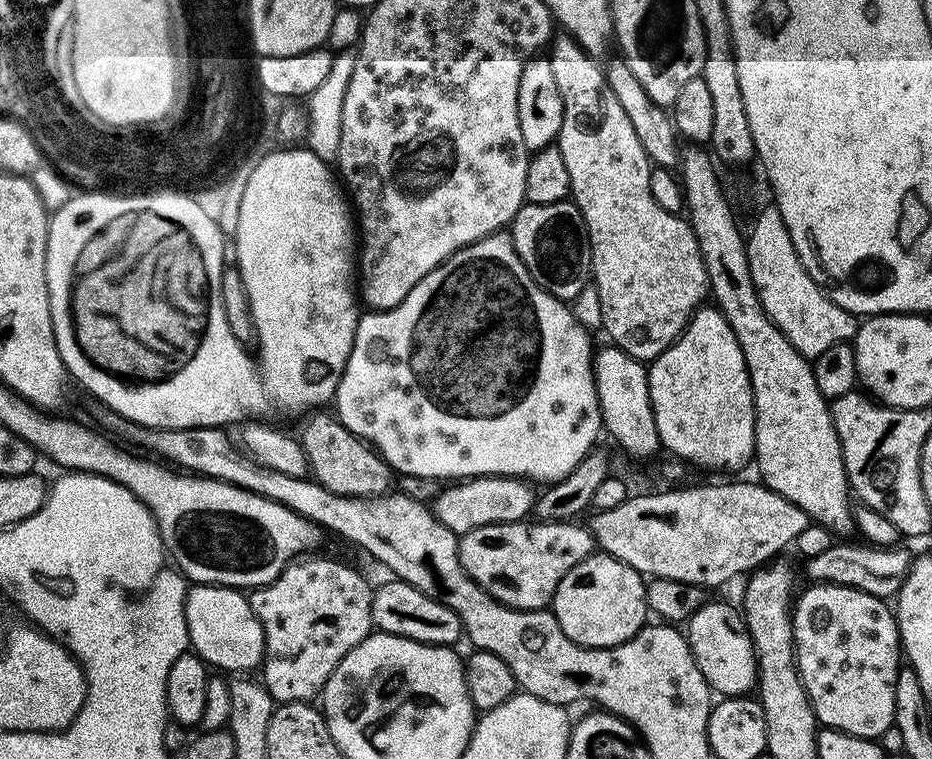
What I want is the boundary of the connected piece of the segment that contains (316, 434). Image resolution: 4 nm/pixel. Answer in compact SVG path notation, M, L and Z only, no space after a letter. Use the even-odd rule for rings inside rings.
M316 410L298 431L300 446L308 459L311 479L336 495L375 497L387 493L394 484L393 469L380 457L375 448L364 443L335 415L327 416L324 410Z

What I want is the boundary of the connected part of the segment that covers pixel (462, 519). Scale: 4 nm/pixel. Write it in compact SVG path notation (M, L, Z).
M479 476L444 489L434 499L434 516L457 536L494 523L523 521L536 506L538 492L529 481L514 476Z

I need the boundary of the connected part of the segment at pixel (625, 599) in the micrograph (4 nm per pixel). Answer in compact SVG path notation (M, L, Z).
M593 554L578 562L558 582L550 611L558 618L562 634L575 644L587 648L618 646L634 638L649 619L645 577L616 557Z

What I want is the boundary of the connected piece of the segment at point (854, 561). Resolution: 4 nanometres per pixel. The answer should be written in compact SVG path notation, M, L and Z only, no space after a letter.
M833 542L830 550L823 554L814 554L803 561L804 572L812 584L837 584L847 588L857 588L871 596L892 598L899 593L900 586L908 577L908 569L912 566L913 557L908 556L904 546L879 548L874 544L840 544Z

